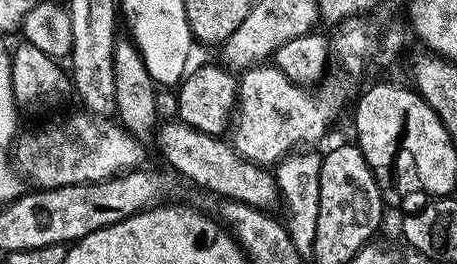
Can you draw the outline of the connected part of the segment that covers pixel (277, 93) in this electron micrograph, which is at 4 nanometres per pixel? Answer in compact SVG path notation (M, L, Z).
M255 64L247 70L237 82L237 101L233 117L229 123L230 145L235 147L235 152L248 162L256 163L264 168L278 164L288 154L298 151L300 147L307 148L310 142L319 142L327 134L327 129L335 122L339 109L347 102L347 90L351 82L343 74L328 73L315 87L315 98L306 90L306 85L292 82L290 78L274 64Z

